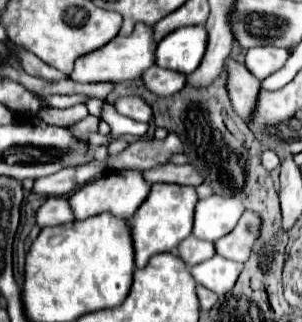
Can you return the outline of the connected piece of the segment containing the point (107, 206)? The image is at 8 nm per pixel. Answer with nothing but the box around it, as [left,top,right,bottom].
[69,169,151,221]

